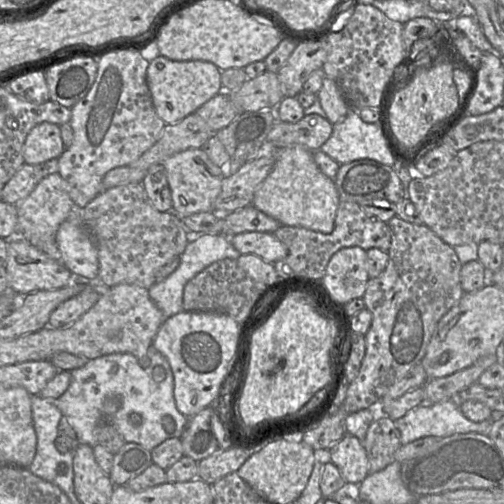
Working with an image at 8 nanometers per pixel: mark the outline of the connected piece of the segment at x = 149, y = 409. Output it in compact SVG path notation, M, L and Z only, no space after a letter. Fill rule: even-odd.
M153 345L149 347L146 355L150 359L147 368L143 368L133 354L113 353L87 360L83 366L70 371L70 384L67 390L58 399L54 400L54 403L74 428L76 444L87 444L92 447L98 444L94 436L94 429L100 420L109 420L125 443L137 443L149 451L166 439L181 438L187 427L188 418L179 412L176 407L174 378L170 364L167 358L157 351ZM131 413L138 413L142 416L142 423L139 426L130 423L129 415Z

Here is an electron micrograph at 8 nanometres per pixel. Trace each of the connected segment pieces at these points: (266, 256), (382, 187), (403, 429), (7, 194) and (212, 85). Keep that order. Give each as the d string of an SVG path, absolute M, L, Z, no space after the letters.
M245 232L229 237L241 255L254 254L268 263L282 260L288 254L287 247L273 233Z
M363 159L340 165L334 183L341 201L365 203L385 199L397 204L406 198L406 192L396 173L396 163L390 167Z
M457 399L421 404L395 420L401 445L423 437L444 438L469 432L488 434L493 419L473 422L463 415L459 404Z
M51 159L38 165L22 165L1 188L1 201L17 205L28 197L45 177L58 173L58 159Z
M162 55L148 66L146 82L154 109L166 125L176 124L195 113L210 99L221 93L222 71L206 61L173 61Z

